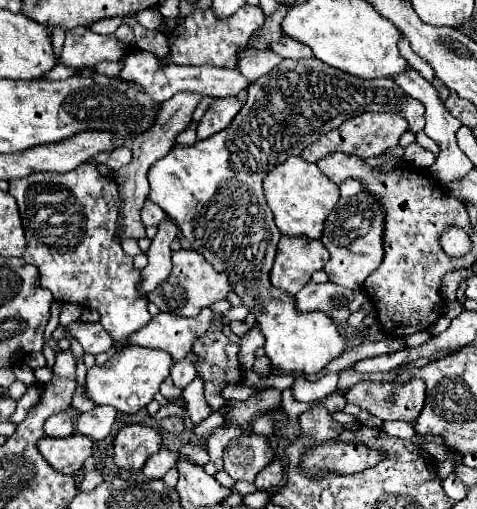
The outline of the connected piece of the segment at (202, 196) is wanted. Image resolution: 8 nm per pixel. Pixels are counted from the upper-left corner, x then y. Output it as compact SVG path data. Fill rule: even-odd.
M282 59L278 67L270 73L258 77L248 87L248 99L242 105L240 113L228 125L228 129L204 139L194 145L178 145L166 157L158 159L148 171L150 181L150 201L160 205L168 217L176 221L182 235L192 243L192 247L204 255L204 259L220 273L228 275L232 291L242 299L242 305L254 317L254 325L266 337L264 351L272 361L272 369L284 373L310 375L318 373L326 363L336 359L344 347L346 337L338 333L336 323L324 311L304 313L296 307L296 299L270 283L272 259L276 255L276 245L280 241L280 231L274 223L274 215L266 203L262 181L264 177L280 163L288 159L288 149L300 151L326 135L332 129L338 129L346 119L352 119L362 113L394 113L408 121L408 129L418 133L424 129L424 105L408 97L392 79L356 79L344 71L336 71L320 59Z

